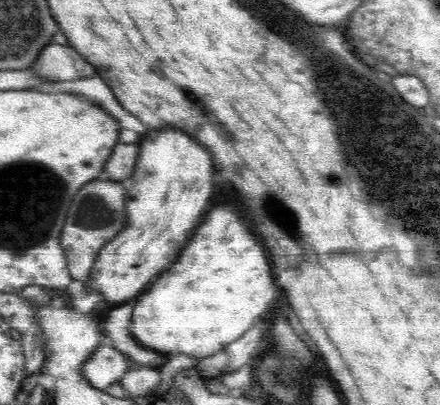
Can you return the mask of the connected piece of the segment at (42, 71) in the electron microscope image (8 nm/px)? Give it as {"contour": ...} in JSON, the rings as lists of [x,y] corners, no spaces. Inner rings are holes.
{"contour":[[[48,45],[38,55],[32,72],[52,81],[76,81],[80,77],[90,77],[96,73],[94,65],[84,61],[78,51],[66,45]]]}

